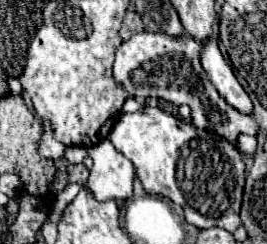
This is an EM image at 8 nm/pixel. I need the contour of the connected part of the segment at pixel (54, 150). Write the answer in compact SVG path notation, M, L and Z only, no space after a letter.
M44 121L44 135L42 135L42 145L40 145L40 153L42 157L50 157L54 161L58 161L66 151L66 145L54 139L54 131L50 127L50 121Z

